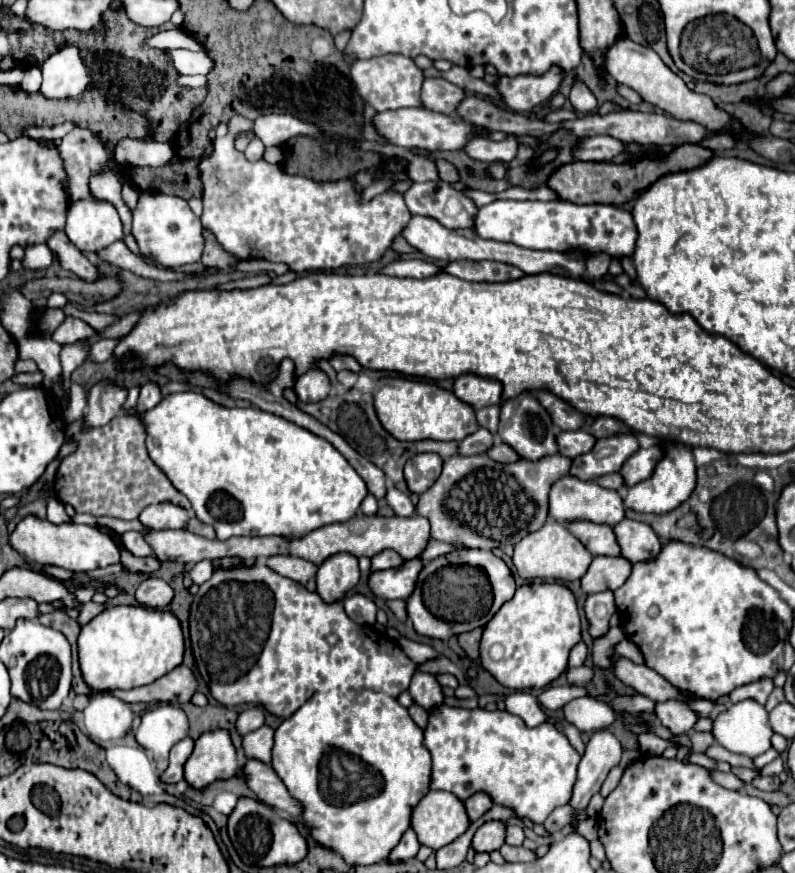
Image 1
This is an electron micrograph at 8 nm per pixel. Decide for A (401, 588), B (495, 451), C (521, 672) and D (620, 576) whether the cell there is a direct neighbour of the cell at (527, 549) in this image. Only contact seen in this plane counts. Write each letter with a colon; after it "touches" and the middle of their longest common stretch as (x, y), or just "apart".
A: apart
B: apart
C: touches (546, 580)
D: touches (587, 568)

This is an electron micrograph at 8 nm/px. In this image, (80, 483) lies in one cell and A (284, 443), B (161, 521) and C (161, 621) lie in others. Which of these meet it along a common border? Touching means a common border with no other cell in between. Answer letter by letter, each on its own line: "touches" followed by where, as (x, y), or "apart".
A: touches (156, 464)
B: touches (164, 502)
C: apart

